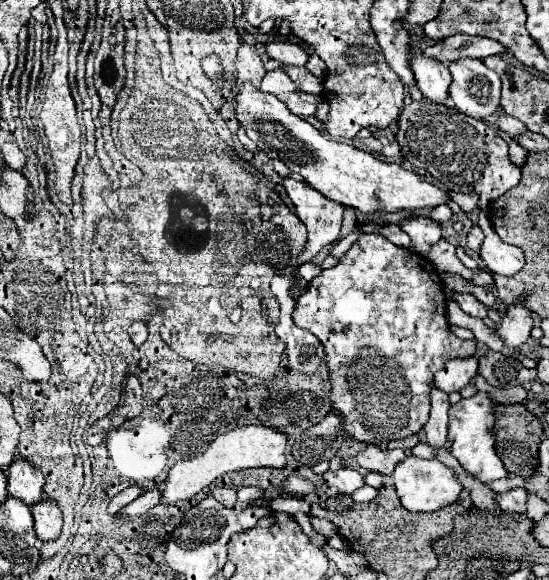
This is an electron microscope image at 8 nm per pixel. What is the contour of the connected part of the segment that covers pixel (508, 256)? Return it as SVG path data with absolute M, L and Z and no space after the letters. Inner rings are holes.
M487 212L479 214L477 224L481 226L481 230L485 234L485 240L481 244L479 256L485 260L487 270L493 272L493 274L499 274L499 276L513 276L513 274L517 274L523 268L523 264L525 264L525 256L523 256L521 248L505 244L497 236L497 232L491 228Z

